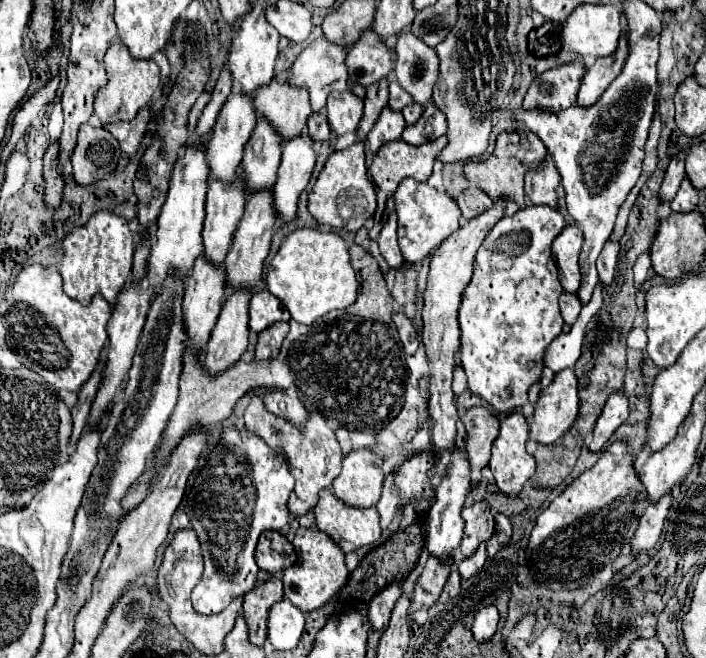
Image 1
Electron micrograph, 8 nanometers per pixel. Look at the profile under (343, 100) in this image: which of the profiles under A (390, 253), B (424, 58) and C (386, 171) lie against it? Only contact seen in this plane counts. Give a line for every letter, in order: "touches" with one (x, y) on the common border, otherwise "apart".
A: apart
B: apart
C: apart

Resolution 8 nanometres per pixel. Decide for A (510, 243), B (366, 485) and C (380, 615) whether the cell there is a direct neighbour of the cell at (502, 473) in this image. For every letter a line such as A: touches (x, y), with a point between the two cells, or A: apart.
A: touches (511, 412)
B: apart
C: apart

